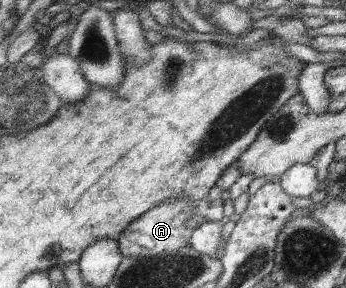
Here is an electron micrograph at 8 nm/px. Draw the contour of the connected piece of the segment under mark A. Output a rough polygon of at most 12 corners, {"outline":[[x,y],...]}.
{"outline":[[173,197],[134,220],[117,240],[123,257],[189,245],[187,221],[220,221],[220,198]]}

